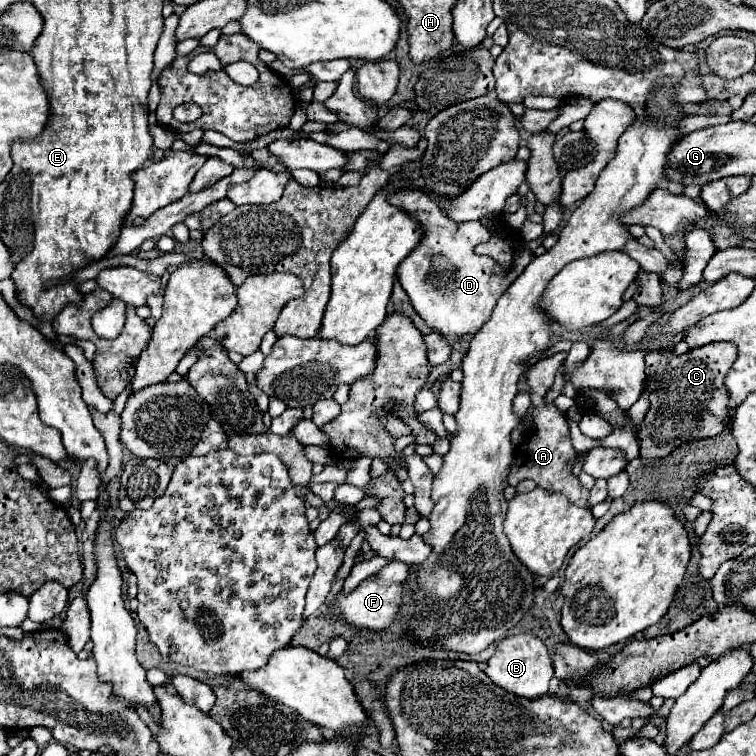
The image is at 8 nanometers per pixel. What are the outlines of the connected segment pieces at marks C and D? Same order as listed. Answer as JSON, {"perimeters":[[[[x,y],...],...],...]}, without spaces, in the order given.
{"perimeters":[[[[728,341],[710,343],[684,355],[668,351],[646,355],[646,389],[650,399],[650,411],[640,427],[640,455],[642,457],[666,457],[680,443],[688,439],[714,437],[724,431],[724,417],[728,417],[728,393],[722,385],[728,367],[736,361],[736,345]]],[[[418,187],[398,189],[398,193],[390,193],[390,203],[398,205],[398,209],[406,209],[406,213],[410,213],[416,221],[420,221],[422,229],[426,229],[422,245],[418,245],[418,249],[414,249],[410,257],[402,261],[402,265],[398,265],[396,273],[416,313],[426,321],[428,327],[442,333],[448,341],[472,339],[474,333],[478,333],[478,329],[482,329],[482,325],[490,319],[498,297],[530,263],[530,251],[522,249],[514,257],[512,271],[504,275],[502,267],[492,257],[474,253],[474,247],[478,243],[486,243],[490,239],[490,231],[480,221],[462,225],[450,221],[432,201],[432,197]]]]}

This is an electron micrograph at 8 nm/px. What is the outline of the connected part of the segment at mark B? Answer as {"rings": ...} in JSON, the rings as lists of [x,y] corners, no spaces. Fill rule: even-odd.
{"rings":[[[520,633],[520,635],[512,635],[512,637],[506,637],[504,641],[500,641],[494,655],[490,657],[490,661],[486,661],[482,665],[482,671],[502,689],[506,689],[514,695],[526,697],[526,699],[536,699],[536,697],[542,697],[544,693],[548,693],[548,685],[554,675],[552,657],[550,657],[546,645],[532,633]]]}

